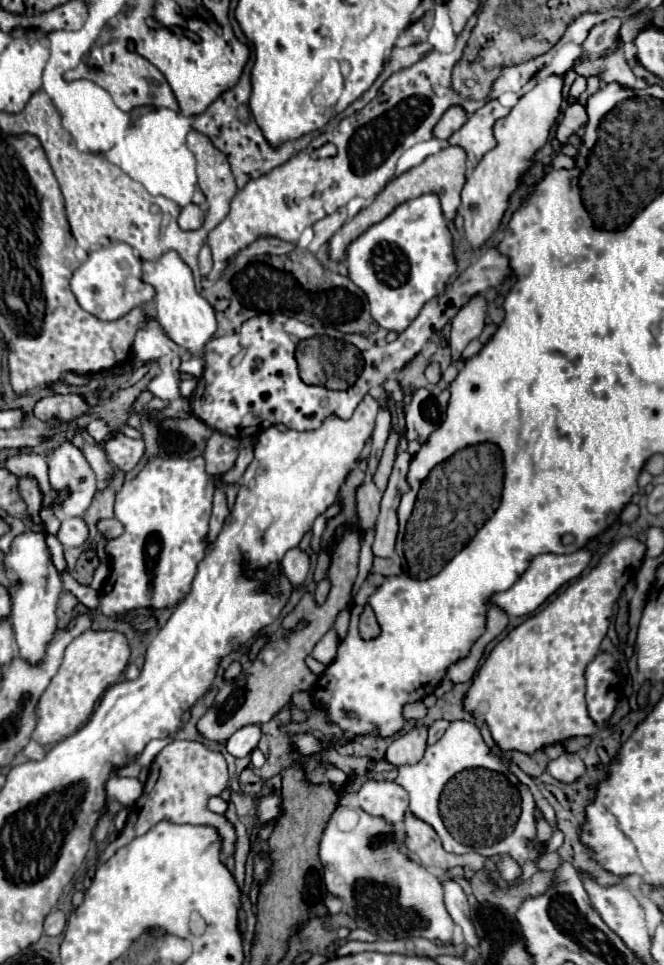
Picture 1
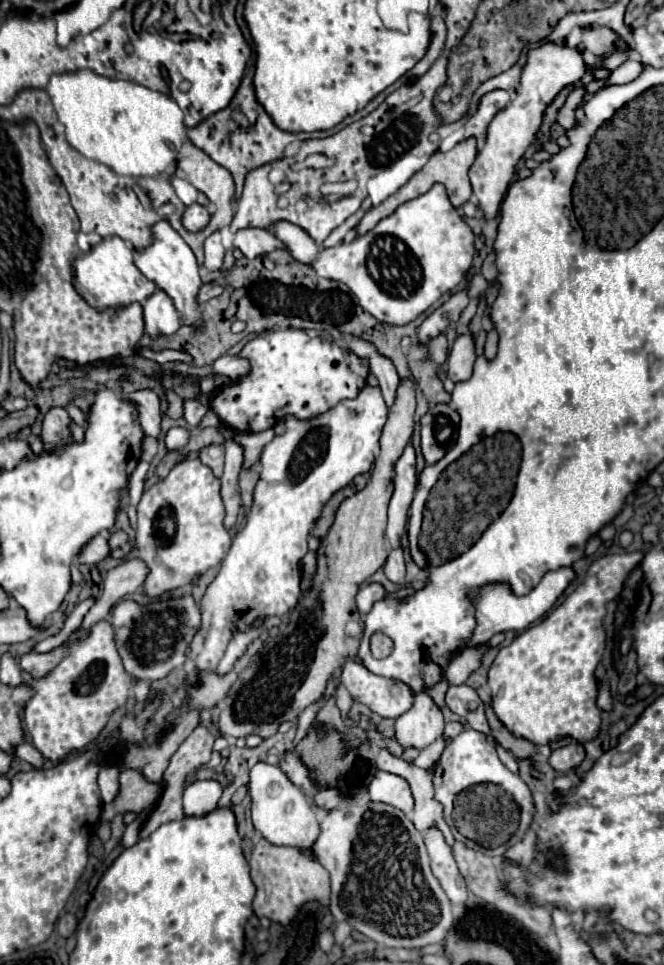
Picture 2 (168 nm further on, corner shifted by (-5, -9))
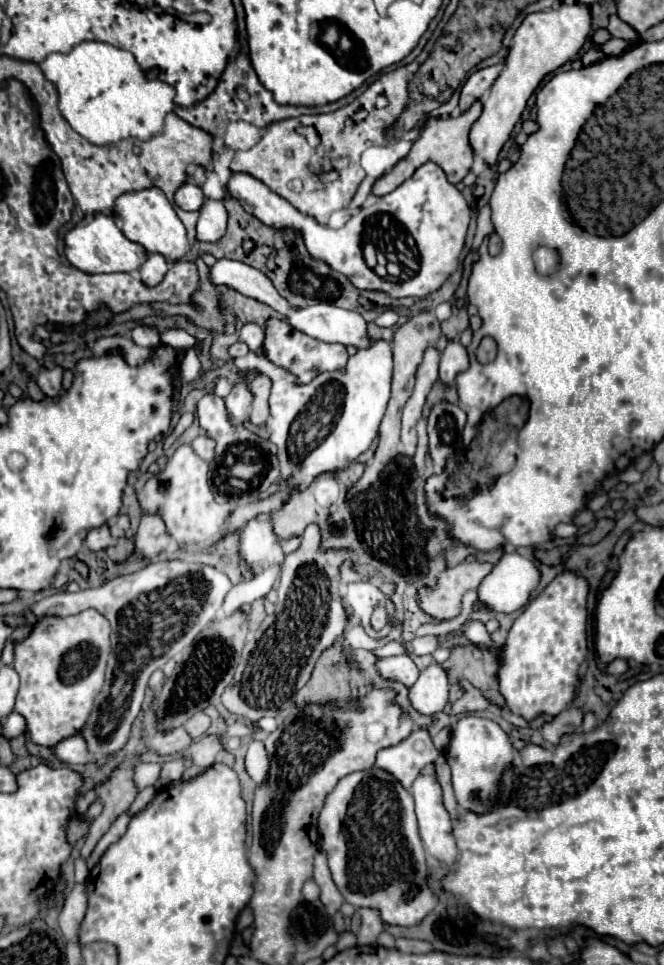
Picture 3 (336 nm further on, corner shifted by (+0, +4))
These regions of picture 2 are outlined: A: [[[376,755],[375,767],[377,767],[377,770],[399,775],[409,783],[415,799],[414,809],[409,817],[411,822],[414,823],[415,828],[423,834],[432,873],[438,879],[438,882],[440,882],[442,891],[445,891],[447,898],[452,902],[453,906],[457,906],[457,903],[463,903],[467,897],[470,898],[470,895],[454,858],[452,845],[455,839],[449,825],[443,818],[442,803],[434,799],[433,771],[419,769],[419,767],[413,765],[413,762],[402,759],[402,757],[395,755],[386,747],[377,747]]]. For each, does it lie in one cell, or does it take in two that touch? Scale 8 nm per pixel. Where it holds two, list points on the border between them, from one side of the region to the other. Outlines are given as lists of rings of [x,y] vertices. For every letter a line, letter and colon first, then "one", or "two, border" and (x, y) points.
A: two, border (422, 832), (433, 825), (442, 833), (444, 839), (451, 846)

